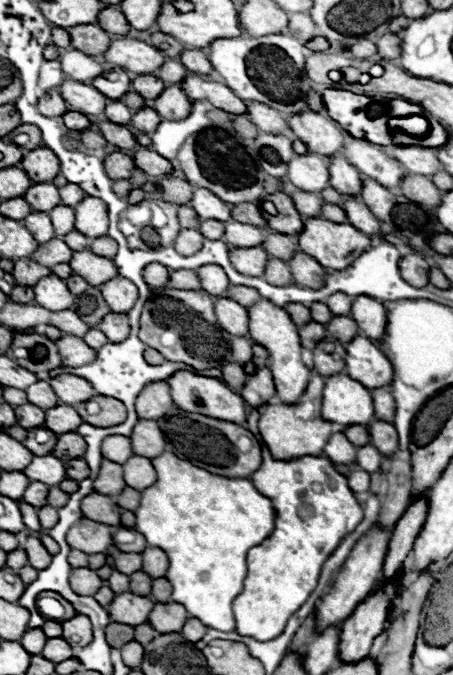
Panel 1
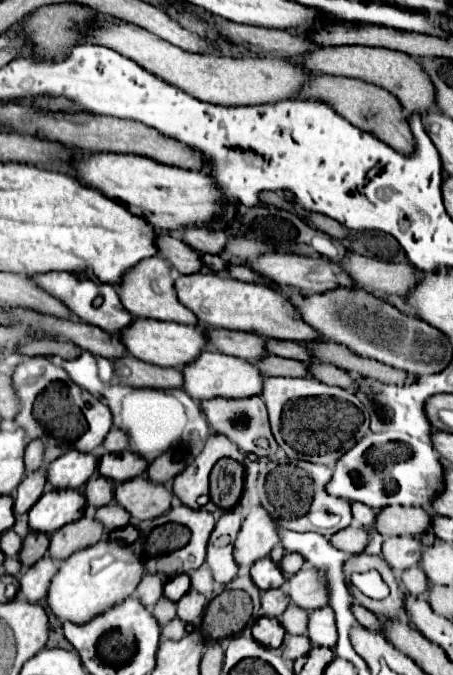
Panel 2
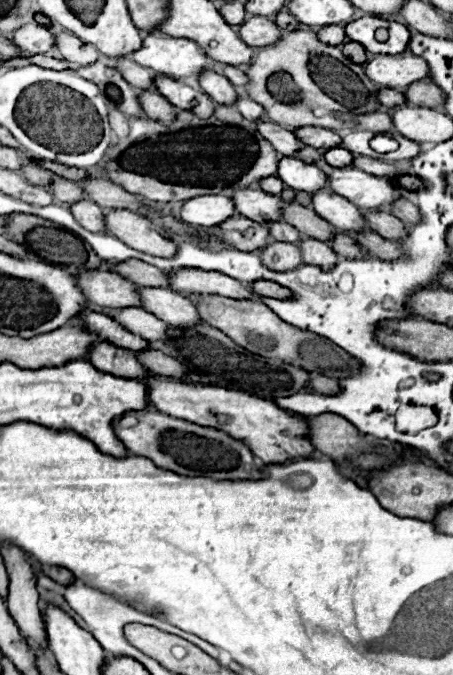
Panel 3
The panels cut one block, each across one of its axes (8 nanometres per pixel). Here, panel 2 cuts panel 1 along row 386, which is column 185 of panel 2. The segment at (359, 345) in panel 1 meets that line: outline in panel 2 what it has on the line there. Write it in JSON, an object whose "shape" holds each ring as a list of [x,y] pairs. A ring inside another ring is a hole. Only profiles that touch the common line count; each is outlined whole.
{"shape":[[[202,352],[200,358],[194,364],[186,364],[182,368],[184,374],[184,390],[194,398],[194,400],[210,400],[210,398],[250,398],[250,396],[260,396],[262,394],[262,384],[264,378],[260,370],[236,356],[220,354],[220,352]]]}

